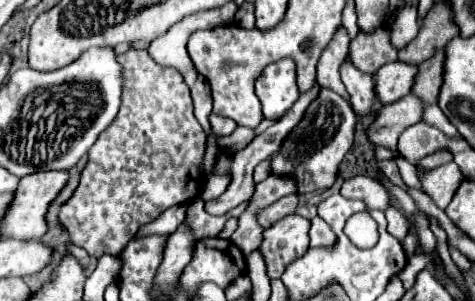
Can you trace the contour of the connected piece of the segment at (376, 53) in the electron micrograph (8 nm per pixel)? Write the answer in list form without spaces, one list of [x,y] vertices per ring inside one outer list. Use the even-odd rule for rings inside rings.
[[[382,27],[372,35],[358,33],[358,37],[350,43],[350,59],[360,71],[374,75],[382,65],[396,61],[396,49],[390,45],[390,31]]]

